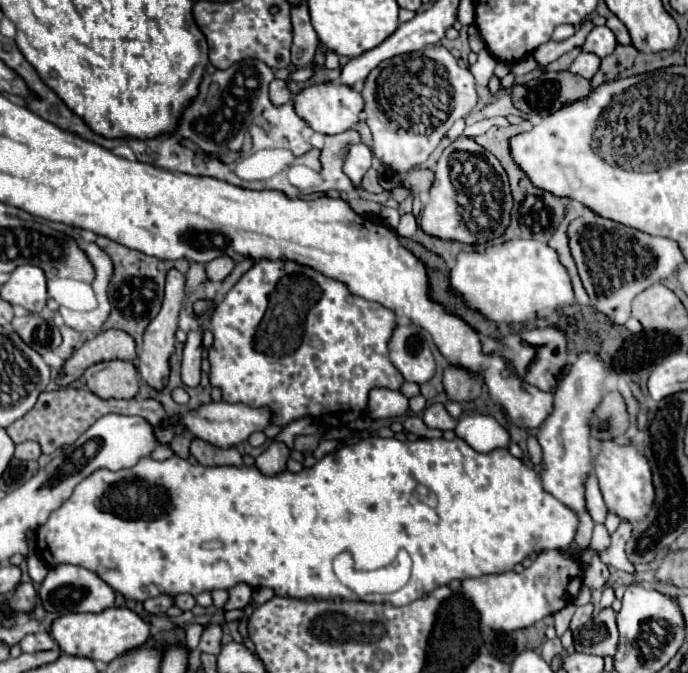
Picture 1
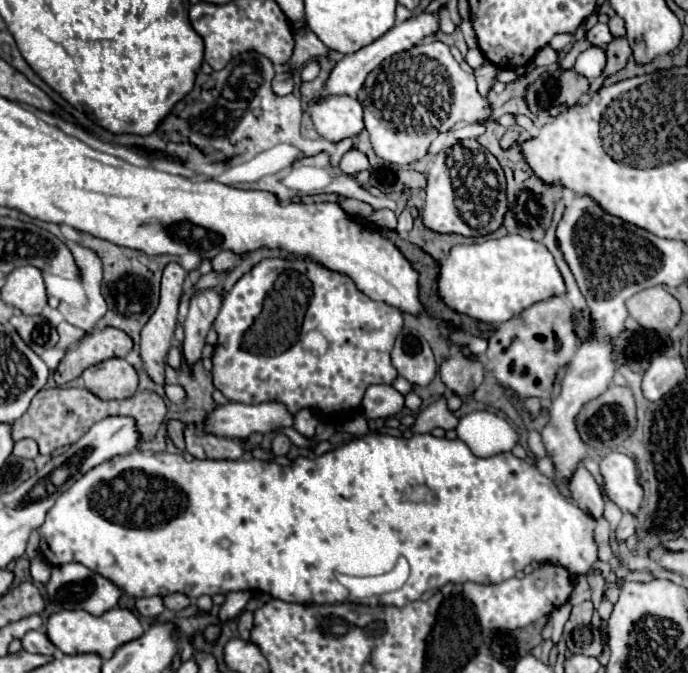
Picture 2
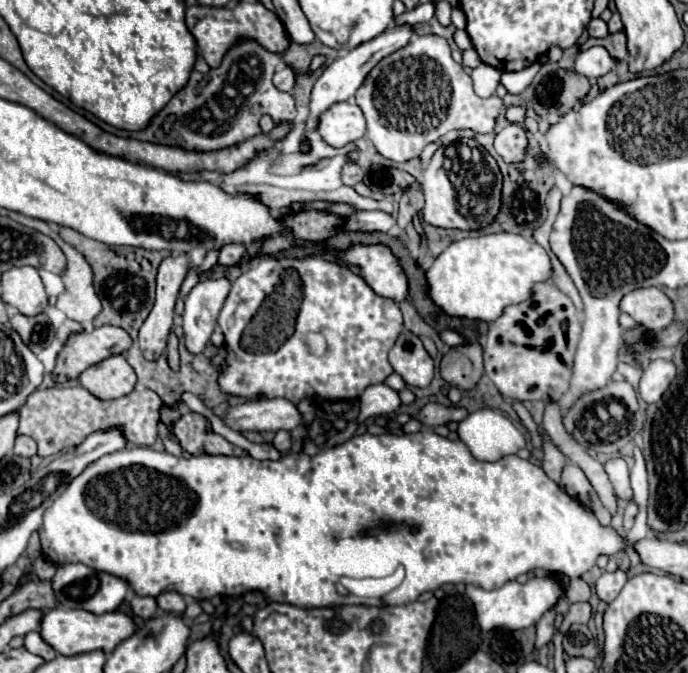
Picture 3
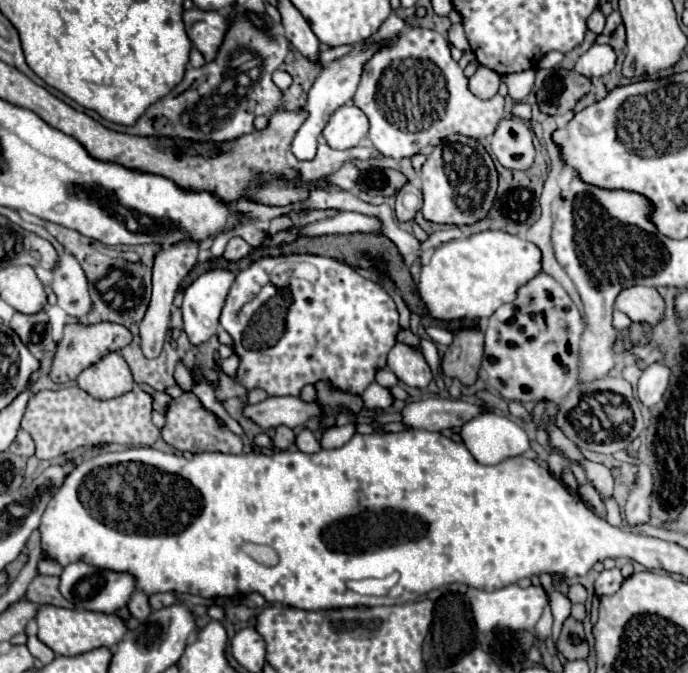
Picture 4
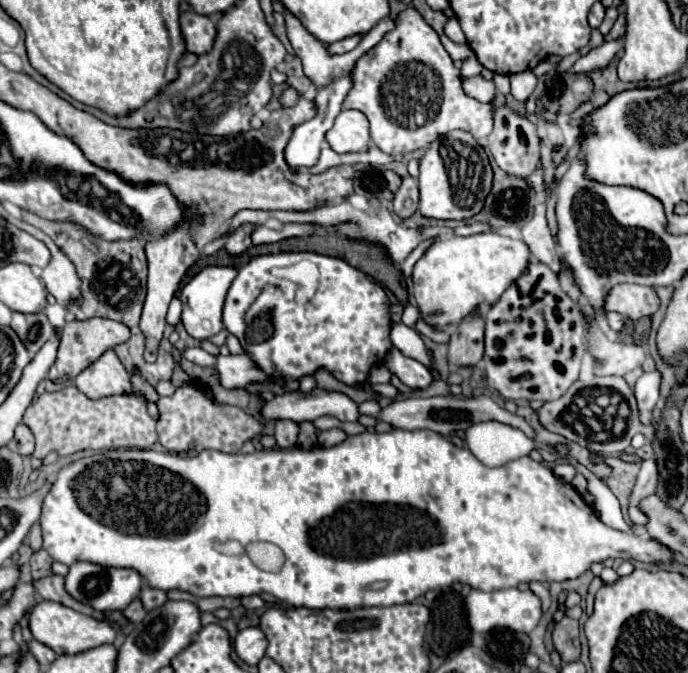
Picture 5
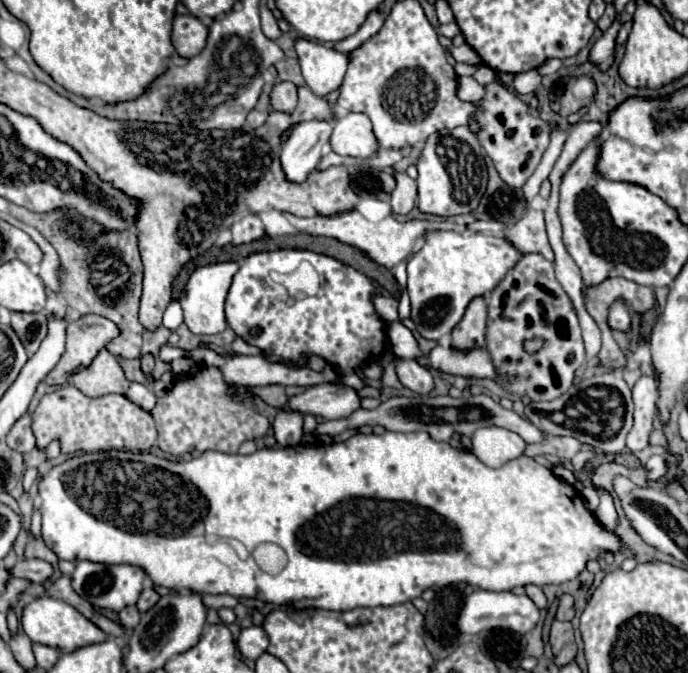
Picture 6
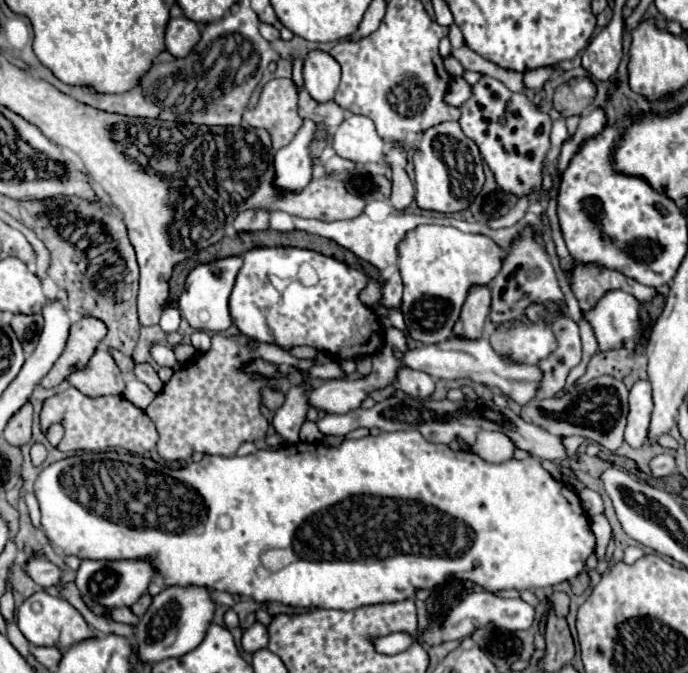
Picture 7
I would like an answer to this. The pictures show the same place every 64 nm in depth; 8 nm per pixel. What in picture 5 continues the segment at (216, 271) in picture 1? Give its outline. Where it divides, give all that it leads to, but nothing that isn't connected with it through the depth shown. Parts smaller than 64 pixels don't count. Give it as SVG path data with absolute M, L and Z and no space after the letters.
M242 224L238 226L230 236L228 236L228 244L226 244L226 250L230 254L242 254L244 250L248 250L252 246L252 240L250 240L250 234L254 230L254 224Z

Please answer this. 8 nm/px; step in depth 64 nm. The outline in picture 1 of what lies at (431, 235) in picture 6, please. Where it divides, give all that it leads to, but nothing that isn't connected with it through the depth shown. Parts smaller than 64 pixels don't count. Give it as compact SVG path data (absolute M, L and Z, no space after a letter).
M514 238L484 250L458 252L448 280L452 292L462 298L466 308L480 312L496 324L522 324L536 318L540 310L554 310L574 300L566 268L558 262L556 252L538 240Z

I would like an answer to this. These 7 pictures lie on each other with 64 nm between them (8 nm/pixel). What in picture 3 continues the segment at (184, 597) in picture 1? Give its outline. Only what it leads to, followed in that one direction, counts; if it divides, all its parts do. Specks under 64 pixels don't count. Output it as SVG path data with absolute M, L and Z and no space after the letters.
M164 592L164 594L160 594L160 596L156 596L156 604L158 604L158 608L160 610L164 610L164 612L184 612L184 608L186 608L186 602L182 600L182 596L178 594L178 592Z

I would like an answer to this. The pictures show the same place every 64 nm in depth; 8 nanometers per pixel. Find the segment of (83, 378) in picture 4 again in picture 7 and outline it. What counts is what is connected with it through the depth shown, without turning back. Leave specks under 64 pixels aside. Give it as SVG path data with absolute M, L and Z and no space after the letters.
M98 346L90 362L82 370L74 370L68 376L68 382L86 396L106 396L122 394L126 380L112 360L106 346Z

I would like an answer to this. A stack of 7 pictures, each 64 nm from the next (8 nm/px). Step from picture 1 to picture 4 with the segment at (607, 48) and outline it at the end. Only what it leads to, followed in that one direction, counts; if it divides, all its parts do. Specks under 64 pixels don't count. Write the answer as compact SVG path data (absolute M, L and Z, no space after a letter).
M596 8L596 10L590 14L590 18L588 18L588 28L590 28L592 32L596 32L596 34L602 34L602 30L604 30L604 14L600 12L600 8Z

